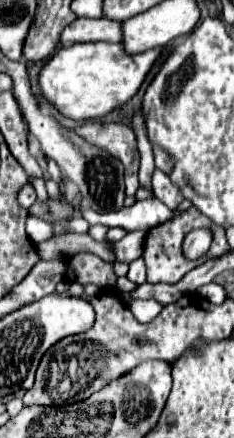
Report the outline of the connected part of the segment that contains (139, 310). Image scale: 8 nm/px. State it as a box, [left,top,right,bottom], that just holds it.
[129,299,163,323]

